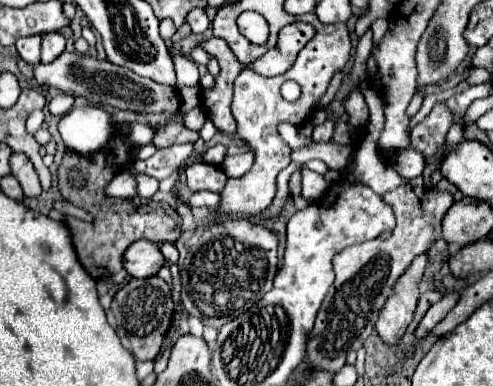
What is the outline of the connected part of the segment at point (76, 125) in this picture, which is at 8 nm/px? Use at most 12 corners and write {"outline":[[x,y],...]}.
{"outline":[[70,109],[58,131],[66,147],[94,153],[110,139],[110,113]]}

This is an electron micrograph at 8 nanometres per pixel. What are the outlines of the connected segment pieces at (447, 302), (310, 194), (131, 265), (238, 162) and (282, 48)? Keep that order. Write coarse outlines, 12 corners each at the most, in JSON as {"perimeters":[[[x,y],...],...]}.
{"perimeters":[[[458,293],[444,295],[426,311],[414,337],[424,339],[458,303]],[[302,169],[302,197],[318,201],[328,183],[322,175]],[[136,241],[124,253],[132,277],[152,277],[164,265],[156,243]],[[251,150],[226,156],[222,170],[240,177],[252,167]],[[290,23],[278,45],[252,69],[266,77],[286,73],[314,37],[310,23]]]}

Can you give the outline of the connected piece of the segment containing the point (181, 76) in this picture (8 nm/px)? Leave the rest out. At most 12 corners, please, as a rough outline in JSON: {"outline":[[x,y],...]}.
{"outline":[[172,55],[178,87],[200,83],[198,65],[184,55]]}

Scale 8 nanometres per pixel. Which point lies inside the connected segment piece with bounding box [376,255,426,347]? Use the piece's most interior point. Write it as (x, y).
(398, 312)

